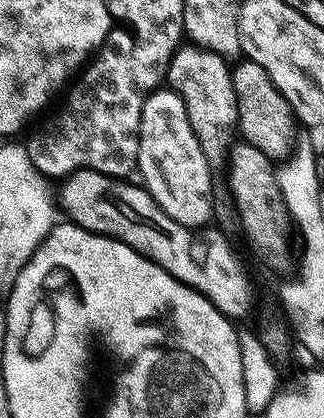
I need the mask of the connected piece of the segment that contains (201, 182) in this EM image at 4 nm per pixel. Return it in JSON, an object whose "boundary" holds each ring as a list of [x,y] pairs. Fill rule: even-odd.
{"boundary":[[[162,86],[147,96],[140,114],[140,130],[138,131],[138,166],[137,175],[141,183],[150,191],[152,198],[176,222],[186,228],[198,230],[210,216],[210,171],[212,165],[207,160],[204,150],[200,150],[200,142],[196,142],[196,134],[192,134],[192,126],[188,122],[188,114],[184,110],[184,102],[169,87]]]}

